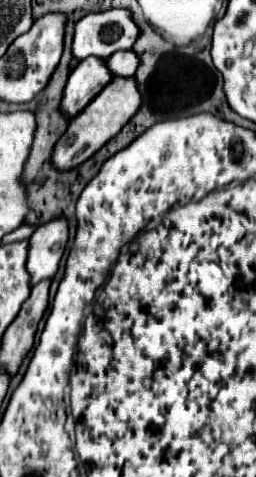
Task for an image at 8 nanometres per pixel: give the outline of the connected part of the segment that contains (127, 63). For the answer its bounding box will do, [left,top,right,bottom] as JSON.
[108,51,140,77]

